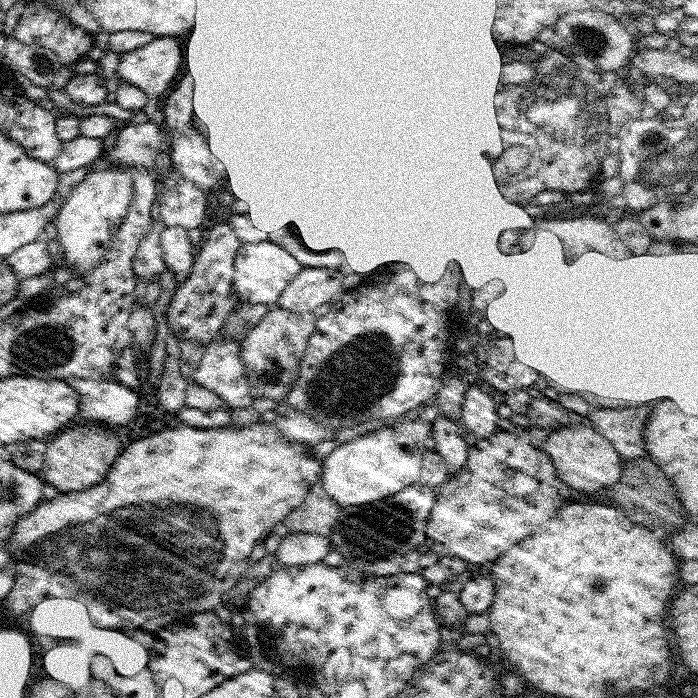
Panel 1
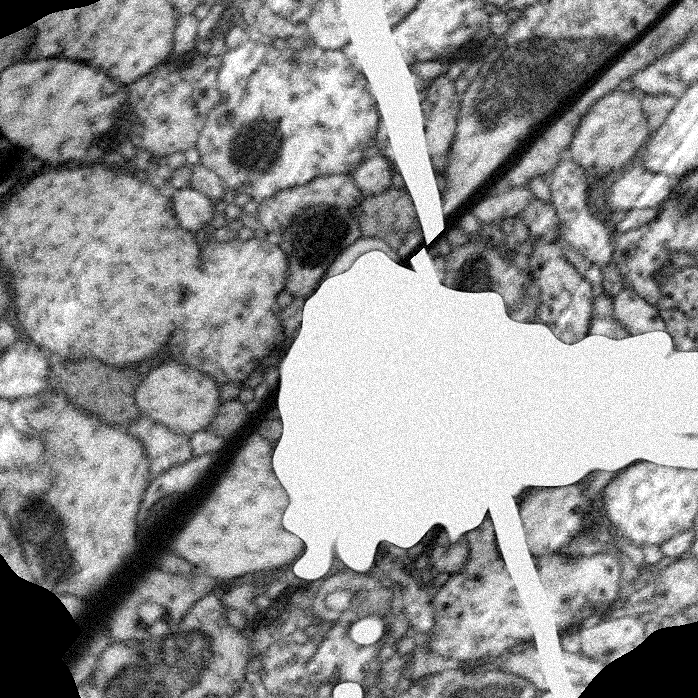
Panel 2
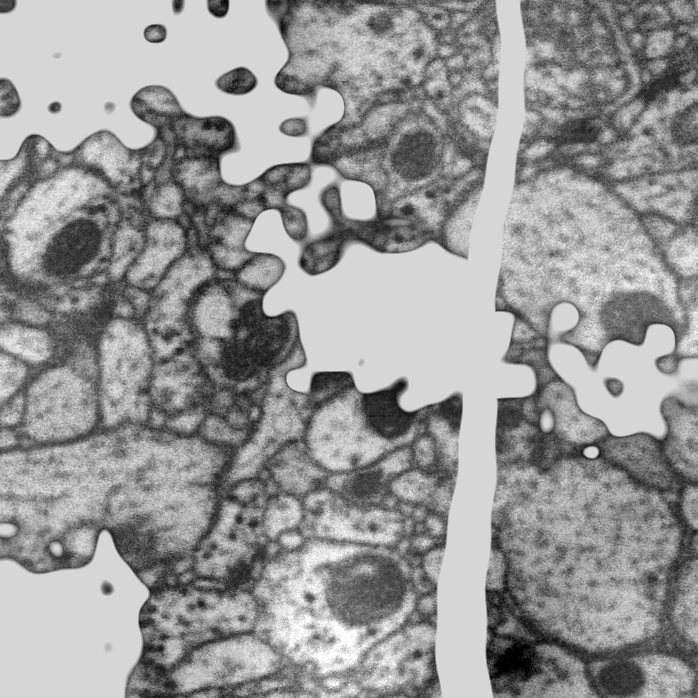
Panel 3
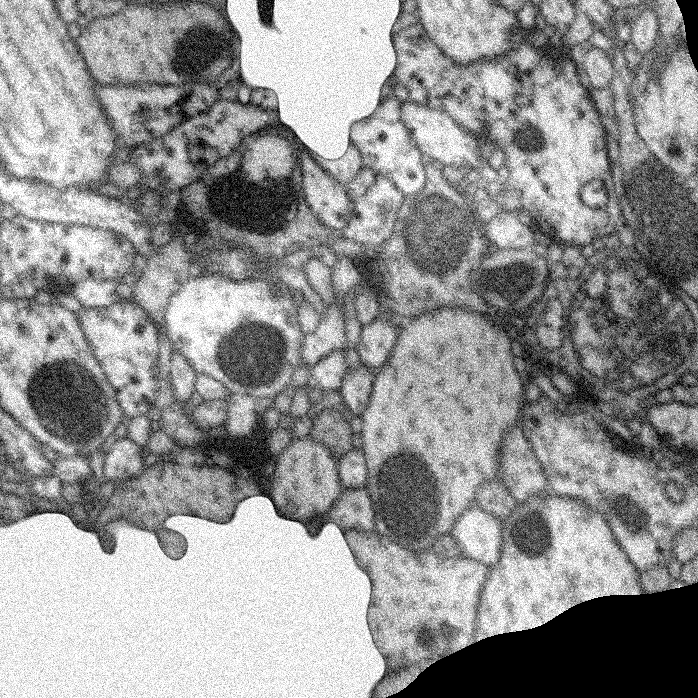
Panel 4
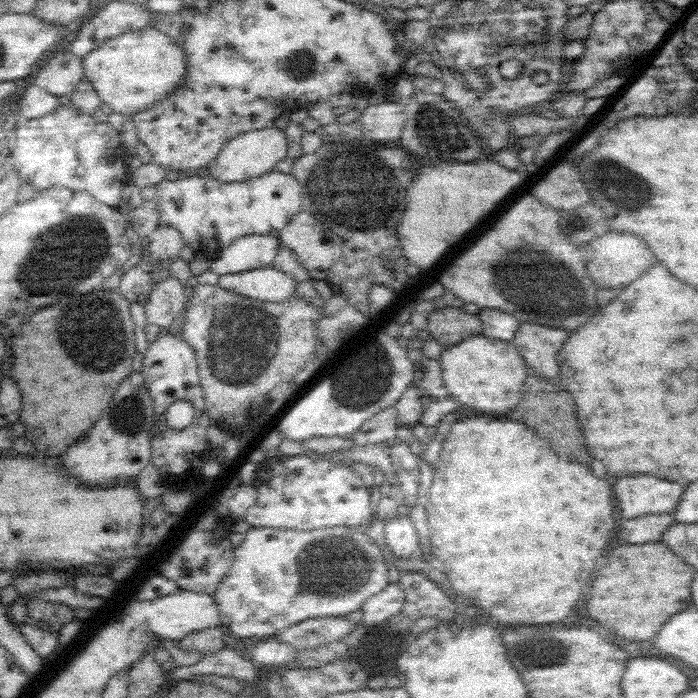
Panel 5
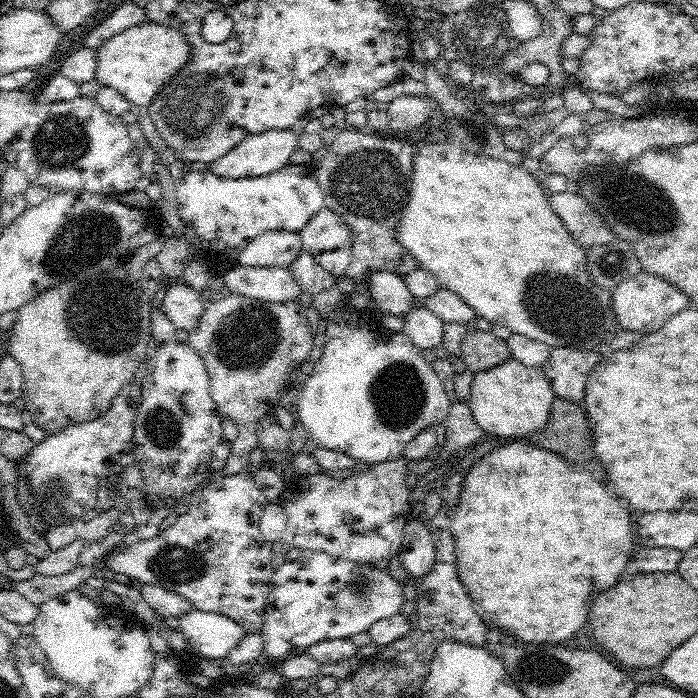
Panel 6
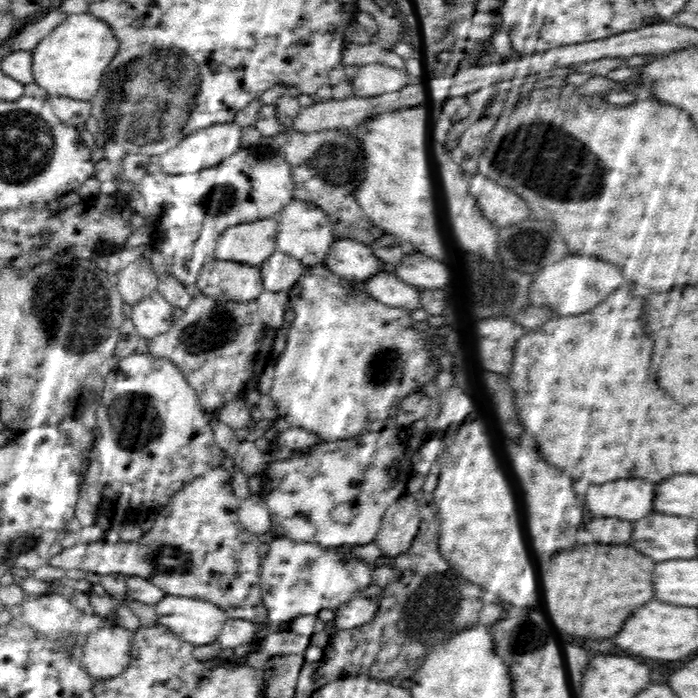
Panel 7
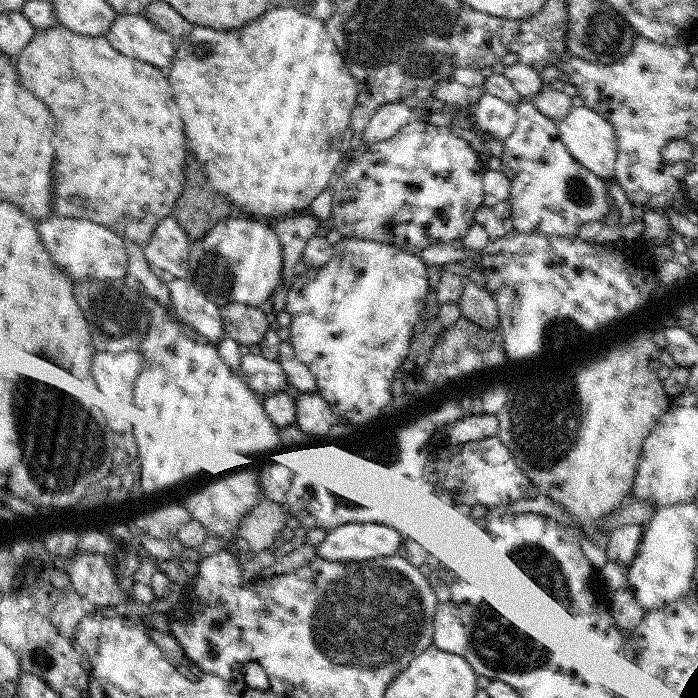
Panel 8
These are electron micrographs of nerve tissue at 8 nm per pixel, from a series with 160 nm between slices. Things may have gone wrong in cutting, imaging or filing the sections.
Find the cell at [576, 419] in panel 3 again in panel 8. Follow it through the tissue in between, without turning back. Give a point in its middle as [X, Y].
[241, 261]

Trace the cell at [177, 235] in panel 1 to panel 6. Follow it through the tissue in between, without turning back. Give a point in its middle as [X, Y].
[184, 307]

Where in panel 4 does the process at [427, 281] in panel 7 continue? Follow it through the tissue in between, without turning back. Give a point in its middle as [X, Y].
[357, 385]

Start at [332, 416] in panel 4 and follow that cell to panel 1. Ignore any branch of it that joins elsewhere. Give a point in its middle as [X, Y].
[547, 414]

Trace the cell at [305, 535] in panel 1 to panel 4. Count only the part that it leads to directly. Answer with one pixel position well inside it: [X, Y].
[99, 294]

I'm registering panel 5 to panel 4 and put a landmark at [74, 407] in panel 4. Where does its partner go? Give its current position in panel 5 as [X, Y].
[344, 563]

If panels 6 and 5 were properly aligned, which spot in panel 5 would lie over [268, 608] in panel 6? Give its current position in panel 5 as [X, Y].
[234, 585]

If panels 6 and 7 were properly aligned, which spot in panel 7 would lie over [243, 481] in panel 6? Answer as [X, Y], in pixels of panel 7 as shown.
[220, 468]

